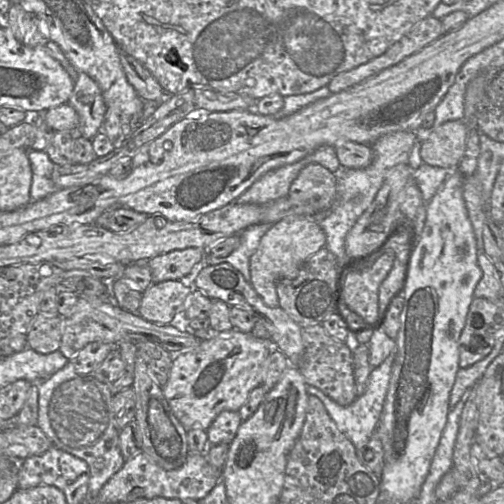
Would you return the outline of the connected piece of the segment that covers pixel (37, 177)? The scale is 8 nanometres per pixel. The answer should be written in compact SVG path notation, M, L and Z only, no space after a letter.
M29 150L27 153L32 169L30 202L36 202L59 190L51 178L56 165L46 151Z

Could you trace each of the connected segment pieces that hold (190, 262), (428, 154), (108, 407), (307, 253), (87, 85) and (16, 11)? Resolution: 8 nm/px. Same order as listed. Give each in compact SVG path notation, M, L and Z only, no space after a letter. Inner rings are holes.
M187 248L161 254L149 261L147 266L151 272L151 283L182 280L187 277L193 267L204 257L203 248Z
M448 121L431 128L420 143L420 156L425 164L457 169L467 145L468 126L465 121Z
M69 361L62 369L38 383L39 409L37 426L53 446L70 453L89 466L89 494L93 501L103 485L126 461L119 444L110 385L93 374L79 373Z
M287 217L270 225L250 258L250 283L270 307L278 307L276 284L279 280L294 279L304 262L326 246L326 236L319 222L311 218Z
M78 72L68 103L79 117L77 133L91 141L101 130L107 111L98 84L87 74Z
M11 4L6 19L15 38L28 47L45 47L49 40L42 36L31 14L20 5Z

